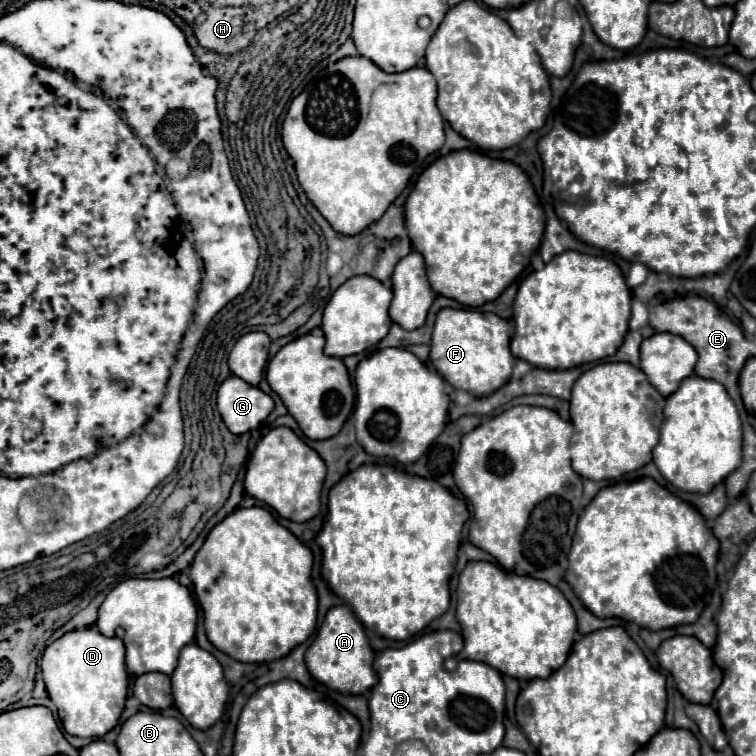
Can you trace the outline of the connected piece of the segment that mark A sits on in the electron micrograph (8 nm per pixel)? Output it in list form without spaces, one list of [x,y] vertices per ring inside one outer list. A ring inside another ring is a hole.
[[[347,605],[331,607],[327,611],[325,621],[319,627],[315,641],[311,643],[311,647],[305,653],[305,661],[307,661],[311,675],[319,683],[323,683],[339,693],[347,693],[347,695],[361,695],[375,685],[377,677],[375,677],[375,669],[373,669],[373,657],[375,657],[375,653],[367,641],[363,625],[351,613],[351,609]]]

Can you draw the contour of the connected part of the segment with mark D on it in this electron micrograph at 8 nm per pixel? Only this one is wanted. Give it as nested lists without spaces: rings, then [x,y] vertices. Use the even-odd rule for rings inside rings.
[[[95,627],[69,631],[45,649],[41,669],[47,693],[57,705],[61,725],[69,735],[103,737],[117,725],[129,685],[123,639],[103,637]]]

